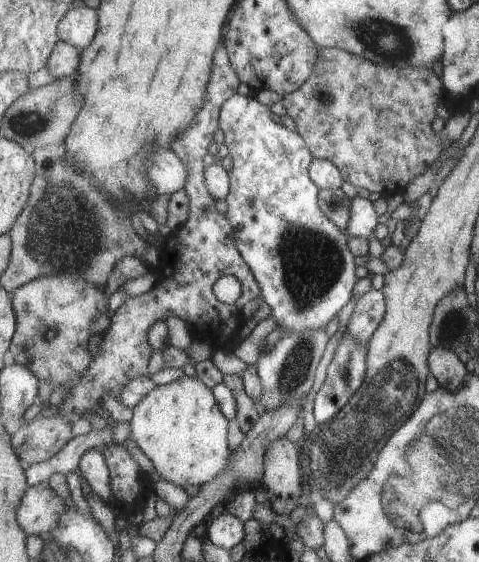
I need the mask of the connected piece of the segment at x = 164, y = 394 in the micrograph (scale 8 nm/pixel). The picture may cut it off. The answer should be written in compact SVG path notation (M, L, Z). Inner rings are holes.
M184 376L174 383L157 385L134 408L131 420L131 439L151 460L159 475L169 482L183 488L197 485L199 487L211 482L228 466L232 450L229 448L229 418L220 409L214 395L214 389L209 388L200 378L193 379Z

